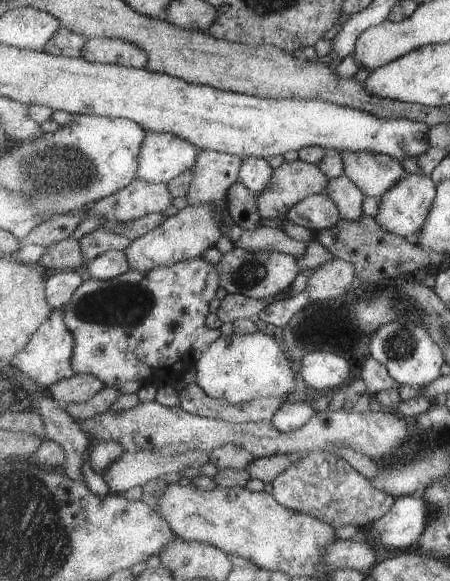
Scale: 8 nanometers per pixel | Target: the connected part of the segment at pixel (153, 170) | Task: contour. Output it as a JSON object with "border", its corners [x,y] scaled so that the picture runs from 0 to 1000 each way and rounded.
{"border":[[[327,225],[324,241],[316,248],[309,267],[304,306],[333,315],[373,315],[413,293],[429,291],[440,277],[447,256],[416,239],[398,238],[387,231],[347,229]]]}

